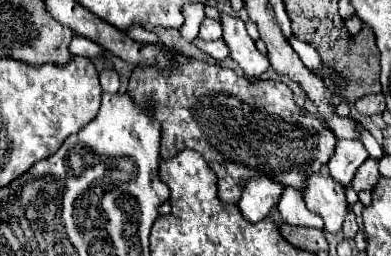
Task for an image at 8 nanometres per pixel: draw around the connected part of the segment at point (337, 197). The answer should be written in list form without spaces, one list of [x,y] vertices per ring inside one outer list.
[[[314,172],[306,176],[306,188],[302,190],[306,206],[320,214],[326,230],[336,234],[342,230],[342,222],[348,212],[344,186],[340,186],[330,174]]]

